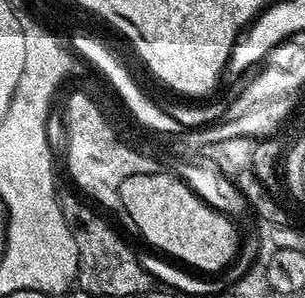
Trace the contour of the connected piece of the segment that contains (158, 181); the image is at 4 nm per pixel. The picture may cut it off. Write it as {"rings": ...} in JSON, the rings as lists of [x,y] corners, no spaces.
{"rings":[[[156,172],[154,174],[134,174],[129,176],[119,186],[117,202],[123,205],[123,210],[127,213],[128,220],[139,229],[140,236],[151,245],[148,247],[178,260],[180,263],[186,264],[196,271],[207,272],[203,270],[219,269],[222,271],[236,257],[237,240],[235,242],[234,226],[236,223],[228,215],[223,214],[221,210],[215,210],[213,207],[207,206],[174,173],[162,174],[162,172]]]}

